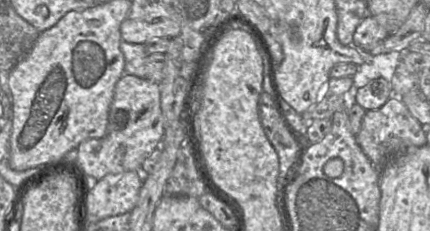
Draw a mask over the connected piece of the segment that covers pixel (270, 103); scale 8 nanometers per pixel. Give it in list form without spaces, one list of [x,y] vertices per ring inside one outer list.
[[[262,92],[259,98],[259,117],[263,130],[279,158],[278,188],[297,163],[300,145],[279,104],[278,97]]]

